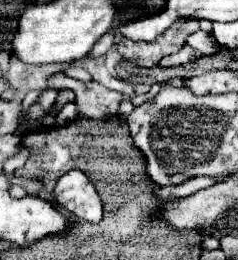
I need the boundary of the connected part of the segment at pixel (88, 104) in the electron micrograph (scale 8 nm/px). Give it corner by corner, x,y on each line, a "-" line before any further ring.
60,71
52,73
48,77
48,87
68,87
68,89
72,89
76,93
78,113
82,117
88,117
88,119
114,117
122,97
124,97
122,93
106,89
98,81
84,83
84,81
78,81
78,79
70,79

